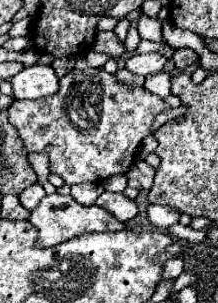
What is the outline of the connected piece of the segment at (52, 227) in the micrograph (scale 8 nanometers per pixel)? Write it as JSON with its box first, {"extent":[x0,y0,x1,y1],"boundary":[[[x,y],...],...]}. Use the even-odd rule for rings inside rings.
{"extent":[30,195,128,247],"boundary":[[[46,195],[40,205],[32,211],[30,215],[30,223],[38,227],[38,239],[36,239],[36,247],[56,247],[62,241],[70,241],[70,237],[80,237],[82,233],[98,233],[98,231],[122,231],[128,229],[126,223],[120,223],[118,219],[110,217],[110,213],[106,213],[106,209],[92,205],[92,207],[84,207],[78,205],[70,195]]]}

